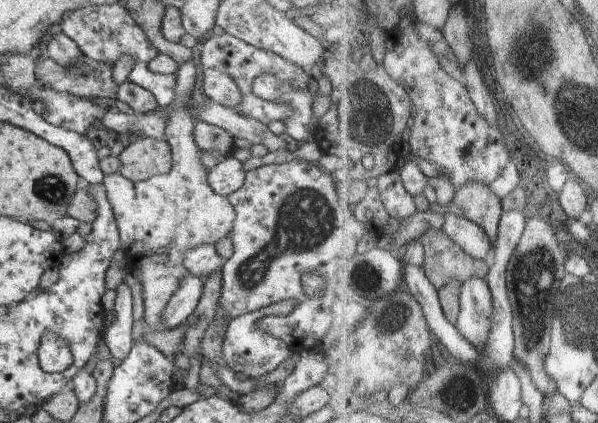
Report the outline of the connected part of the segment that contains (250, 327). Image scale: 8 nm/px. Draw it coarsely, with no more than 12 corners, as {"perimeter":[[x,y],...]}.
{"perimeter":[[267,307],[230,319],[217,361],[256,379],[291,357],[257,322]]}

